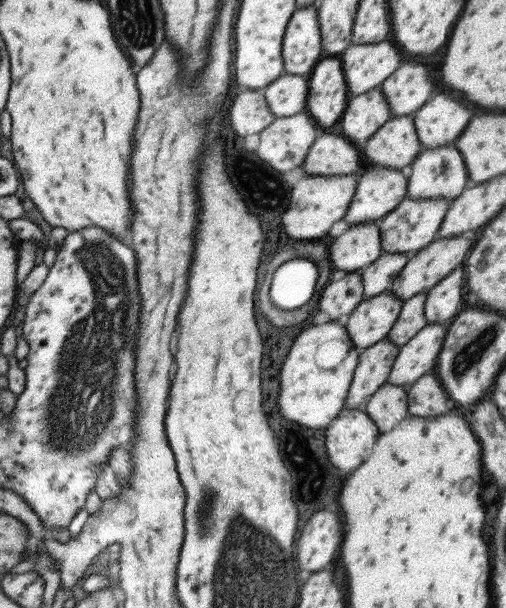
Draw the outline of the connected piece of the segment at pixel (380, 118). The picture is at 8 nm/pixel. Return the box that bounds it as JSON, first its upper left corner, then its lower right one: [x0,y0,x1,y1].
[339,86,389,146]

